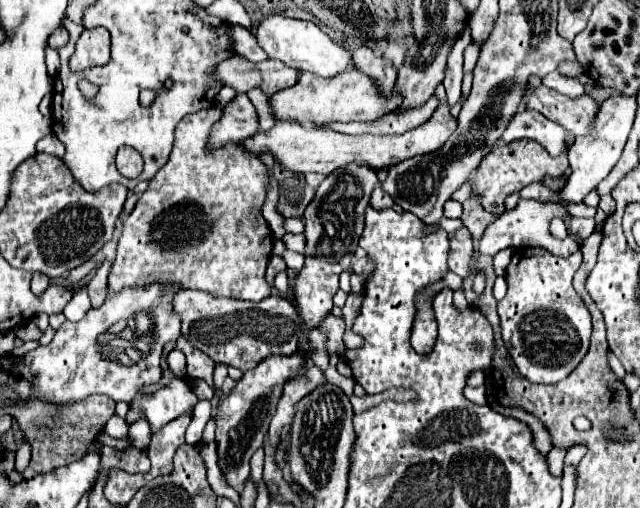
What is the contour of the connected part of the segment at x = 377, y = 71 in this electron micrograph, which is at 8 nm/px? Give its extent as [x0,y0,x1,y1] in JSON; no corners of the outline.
[352,46,396,98]

